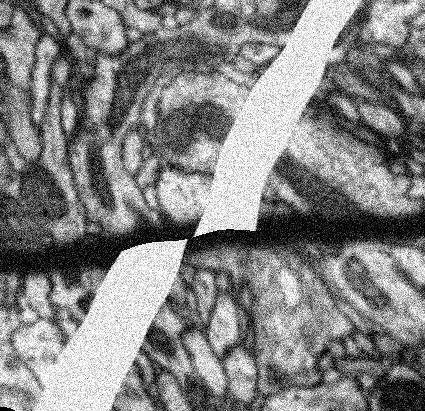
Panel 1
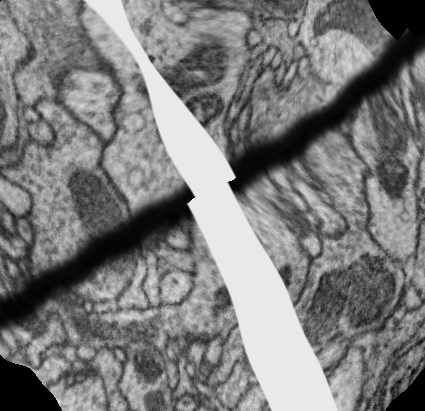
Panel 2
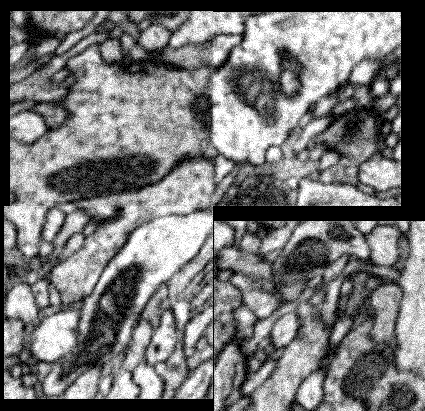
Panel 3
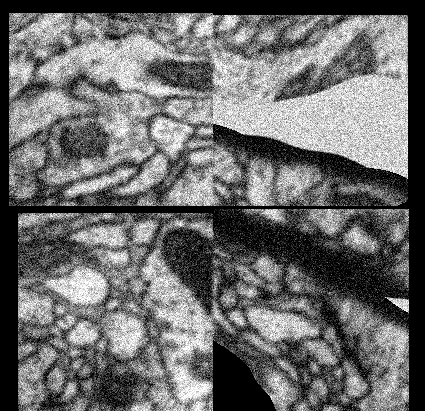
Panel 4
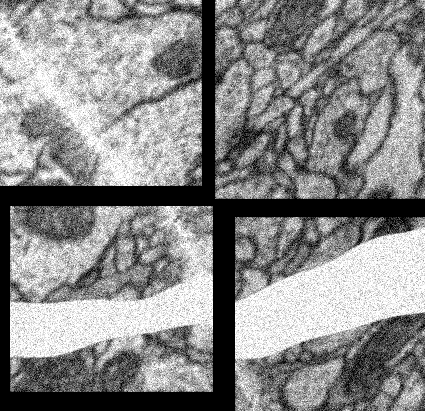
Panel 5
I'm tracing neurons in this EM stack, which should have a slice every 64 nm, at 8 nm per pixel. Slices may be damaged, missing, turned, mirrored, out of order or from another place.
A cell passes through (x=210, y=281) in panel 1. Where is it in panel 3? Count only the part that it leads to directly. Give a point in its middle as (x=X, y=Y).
(x=39, y=292)

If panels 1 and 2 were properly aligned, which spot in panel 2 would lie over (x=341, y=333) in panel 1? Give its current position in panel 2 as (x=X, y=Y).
(x=274, y=63)

